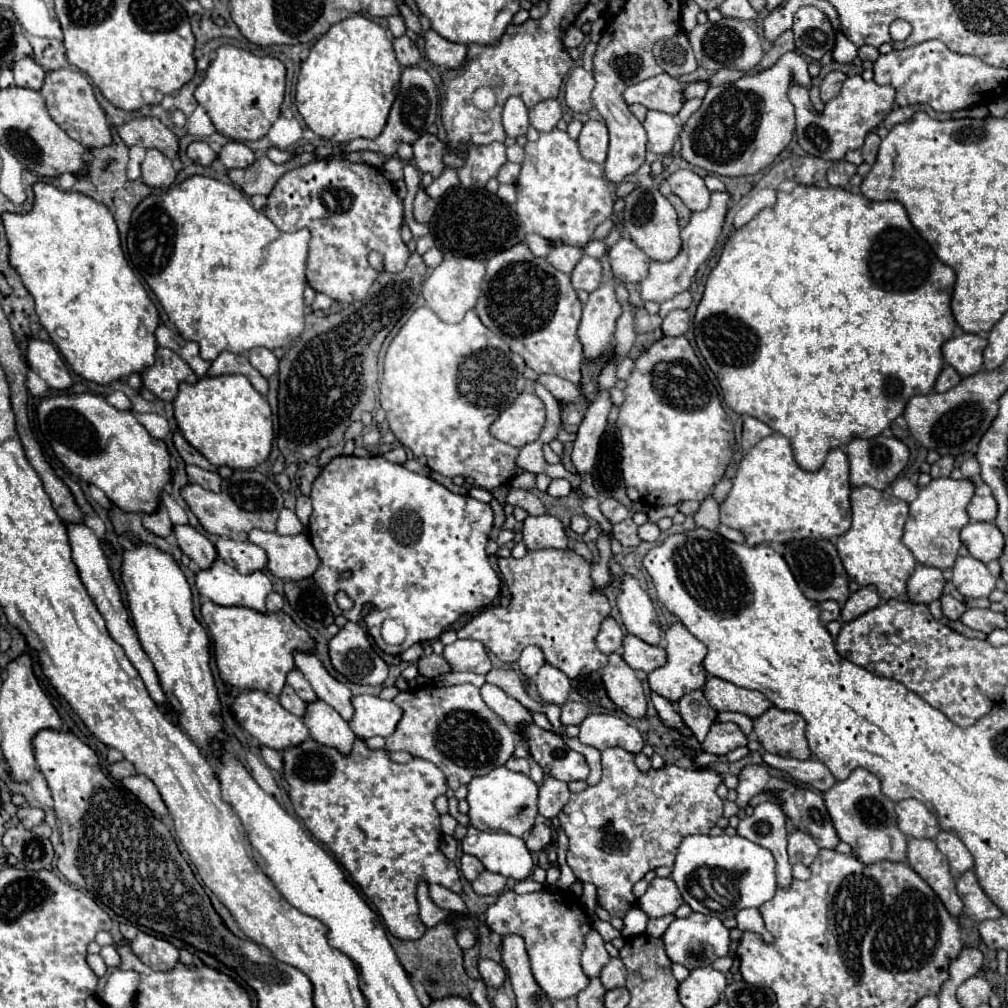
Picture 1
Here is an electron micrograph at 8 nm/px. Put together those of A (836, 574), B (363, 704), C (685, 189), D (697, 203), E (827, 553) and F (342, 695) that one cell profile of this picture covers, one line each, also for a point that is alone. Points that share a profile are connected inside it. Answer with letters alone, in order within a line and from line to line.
A E
B
C D
F

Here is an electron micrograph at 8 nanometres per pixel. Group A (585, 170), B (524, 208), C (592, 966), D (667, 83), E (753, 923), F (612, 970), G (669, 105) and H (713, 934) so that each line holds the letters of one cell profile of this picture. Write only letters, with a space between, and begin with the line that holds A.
A B
C
D G
E
F
H

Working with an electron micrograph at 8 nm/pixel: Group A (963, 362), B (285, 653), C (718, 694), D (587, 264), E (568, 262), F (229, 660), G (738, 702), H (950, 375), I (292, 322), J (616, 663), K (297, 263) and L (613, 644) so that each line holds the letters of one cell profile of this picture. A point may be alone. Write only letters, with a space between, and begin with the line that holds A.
A
B F
C G
D
E
H
I K
J
L

